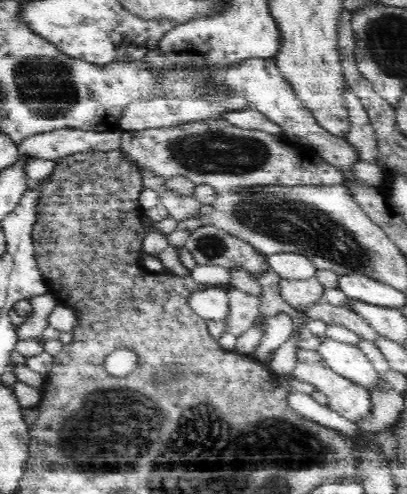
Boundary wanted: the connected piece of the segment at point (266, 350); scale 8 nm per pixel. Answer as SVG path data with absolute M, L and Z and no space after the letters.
M278 313L266 319L264 328L265 335L261 345L255 349L252 356L263 365L268 365L274 351L293 335L294 326L288 314Z

